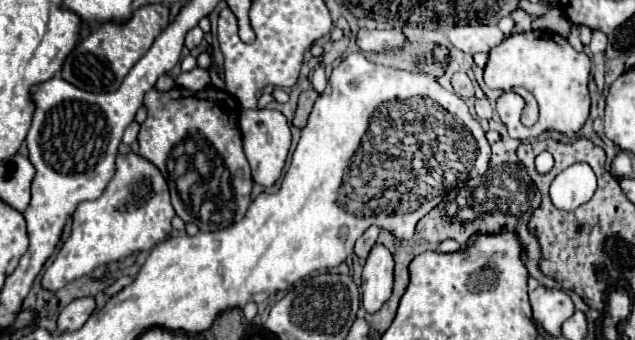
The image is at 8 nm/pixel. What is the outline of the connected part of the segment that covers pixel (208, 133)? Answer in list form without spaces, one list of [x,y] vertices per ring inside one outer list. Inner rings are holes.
[[[173,87],[169,91],[157,91],[151,89],[145,95],[145,107],[147,107],[147,119],[141,125],[139,131],[139,155],[151,161],[165,177],[169,191],[171,191],[171,203],[177,215],[185,223],[195,223],[201,231],[221,231],[233,223],[239,223],[243,215],[247,213],[247,207],[251,203],[251,189],[253,189],[253,179],[251,179],[251,169],[247,163],[247,157],[243,153],[243,141],[241,141],[241,131],[239,131],[239,103],[235,97],[231,97],[227,91],[205,87],[199,93]],[[191,137],[191,153],[179,159],[179,165],[169,167],[171,161],[171,151],[187,141]]]

